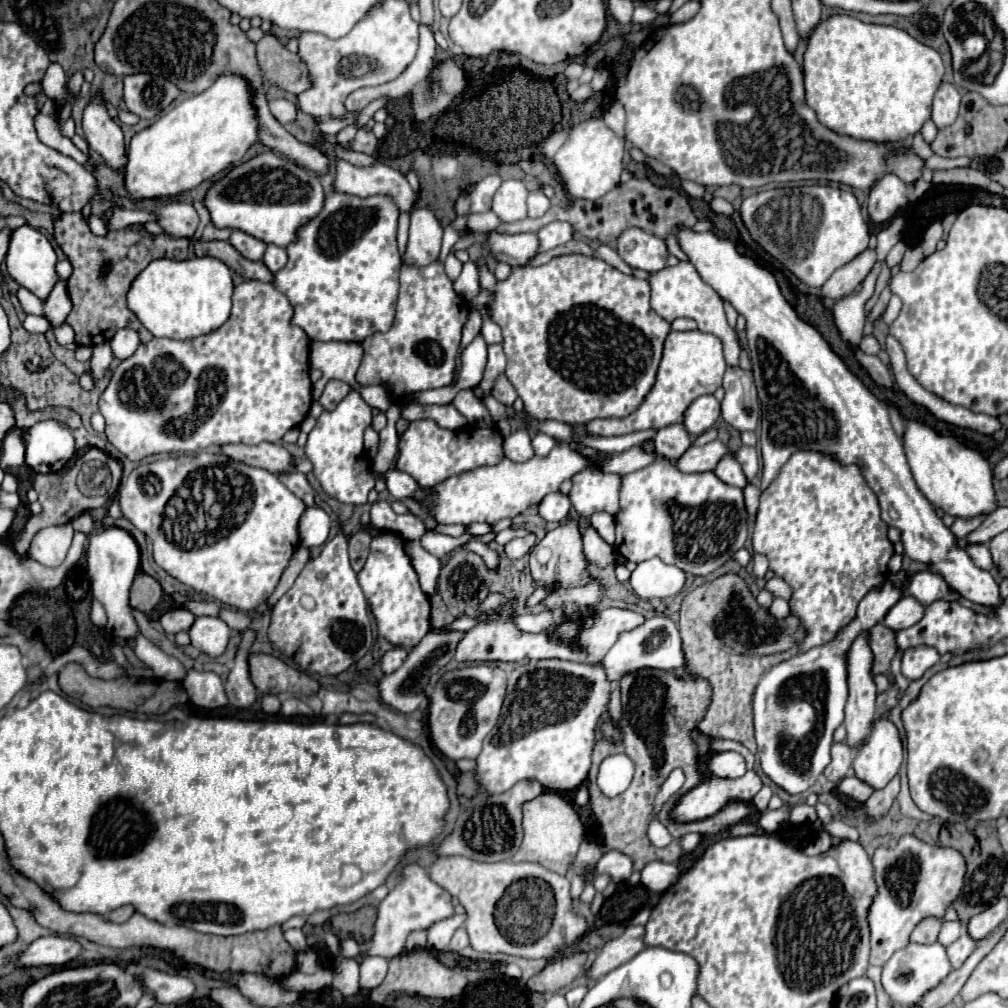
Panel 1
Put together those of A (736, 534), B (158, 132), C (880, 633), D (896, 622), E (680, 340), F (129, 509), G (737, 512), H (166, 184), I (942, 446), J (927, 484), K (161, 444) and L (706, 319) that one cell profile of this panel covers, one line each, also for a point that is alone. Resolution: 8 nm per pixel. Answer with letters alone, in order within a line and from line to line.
A G
B H
C
D
E
F
I J
K
L

